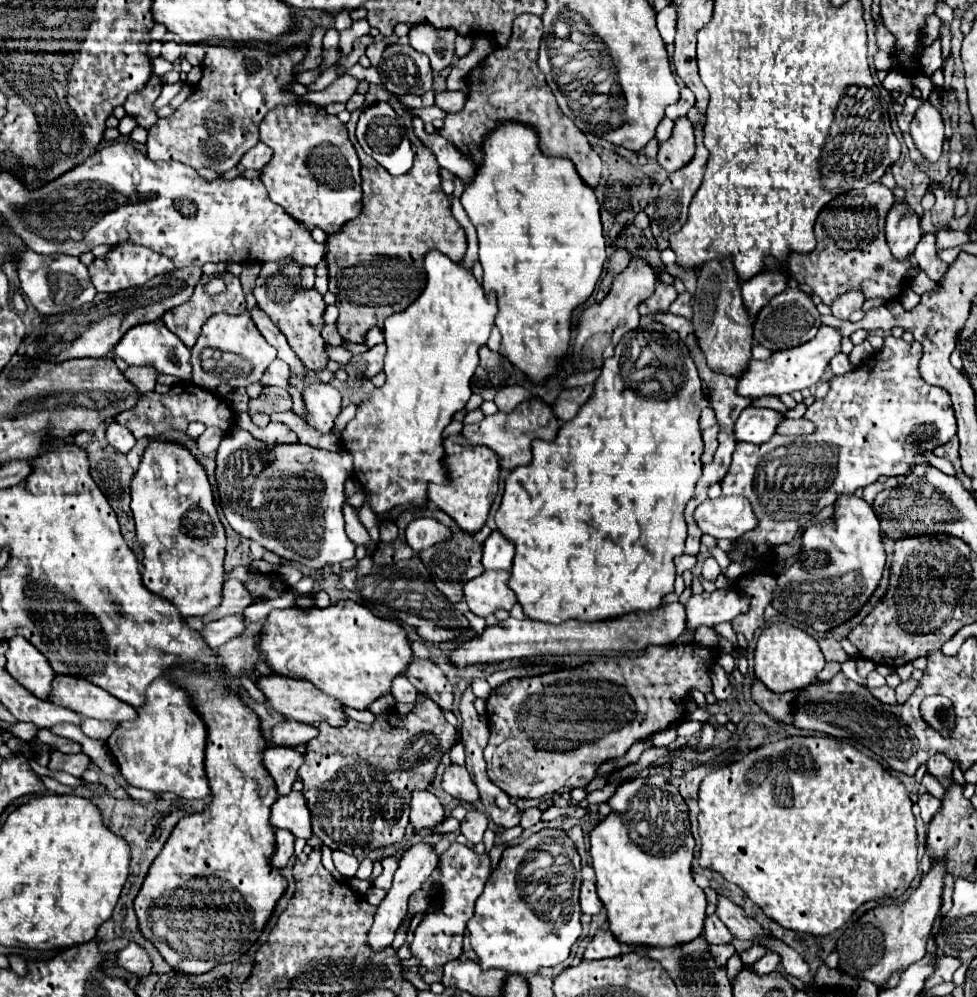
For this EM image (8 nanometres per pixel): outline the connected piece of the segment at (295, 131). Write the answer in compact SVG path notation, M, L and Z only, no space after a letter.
M300 104L300 106L276 106L270 110L260 124L260 142L274 150L274 156L266 168L262 168L262 182L270 198L284 208L284 212L304 224L308 230L320 228L326 234L340 232L350 220L362 212L362 188L360 188L360 160L352 142L348 140L346 126L330 116L322 106Z

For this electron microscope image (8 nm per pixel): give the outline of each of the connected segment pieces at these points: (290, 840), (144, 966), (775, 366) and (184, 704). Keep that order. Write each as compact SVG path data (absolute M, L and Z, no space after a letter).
M276 830L276 852L272 856L274 868L284 868L294 854L294 834L290 830Z
M130 942L124 950L118 952L118 964L124 970L128 970L128 972L132 972L140 978L148 976L150 970L152 970L152 960L150 960L148 952L136 942Z
M820 326L820 332L816 334L814 340L808 344L802 344L800 348L790 348L784 352L774 352L768 360L750 360L746 372L738 380L738 392L742 396L750 398L762 398L766 394L772 396L782 396L782 394L792 394L794 390L804 390L810 388L812 384L820 382L824 370L828 368L830 360L842 352L842 334L838 328L832 326Z
M156 678L148 692L146 704L136 710L138 718L132 722L120 722L106 746L130 786L152 792L174 792L182 798L208 798L208 778L204 772L204 748L206 730L200 716L194 712L188 700L188 692L174 686L170 678Z

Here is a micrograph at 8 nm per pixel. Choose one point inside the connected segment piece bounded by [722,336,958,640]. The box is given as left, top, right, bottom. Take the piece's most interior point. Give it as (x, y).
(878, 432)

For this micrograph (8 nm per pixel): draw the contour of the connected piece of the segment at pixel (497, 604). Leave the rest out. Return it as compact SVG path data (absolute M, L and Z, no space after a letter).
M484 572L476 580L464 584L464 598L472 614L486 618L496 610L510 612L516 604L516 594L508 588L508 572Z

